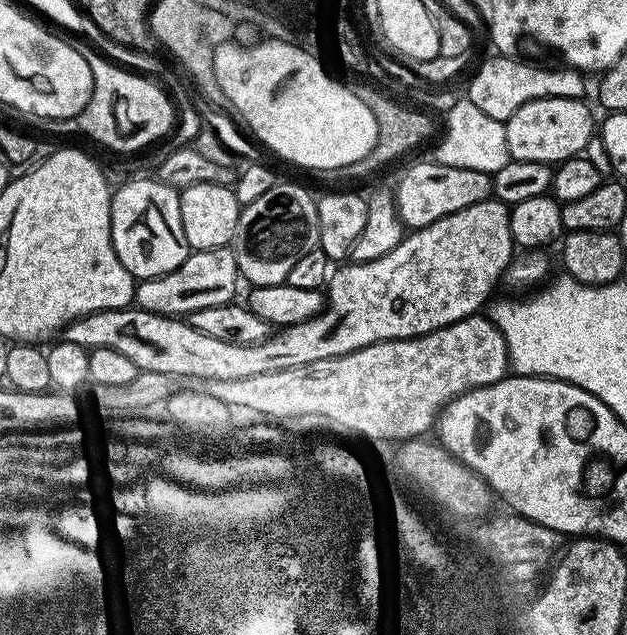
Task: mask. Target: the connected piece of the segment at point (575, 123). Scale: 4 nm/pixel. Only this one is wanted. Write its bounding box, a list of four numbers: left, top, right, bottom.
[504,97,597,165]

